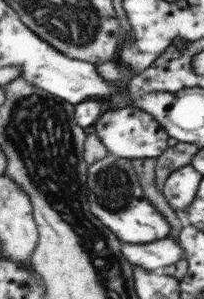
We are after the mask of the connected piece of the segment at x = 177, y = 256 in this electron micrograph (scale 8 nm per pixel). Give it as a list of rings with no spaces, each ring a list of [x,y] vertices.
[[[170,236],[152,243],[144,243],[144,245],[121,242],[120,247],[126,260],[133,266],[155,272],[160,272],[168,265],[176,265],[180,259],[186,258],[186,251],[180,246],[178,239]]]

